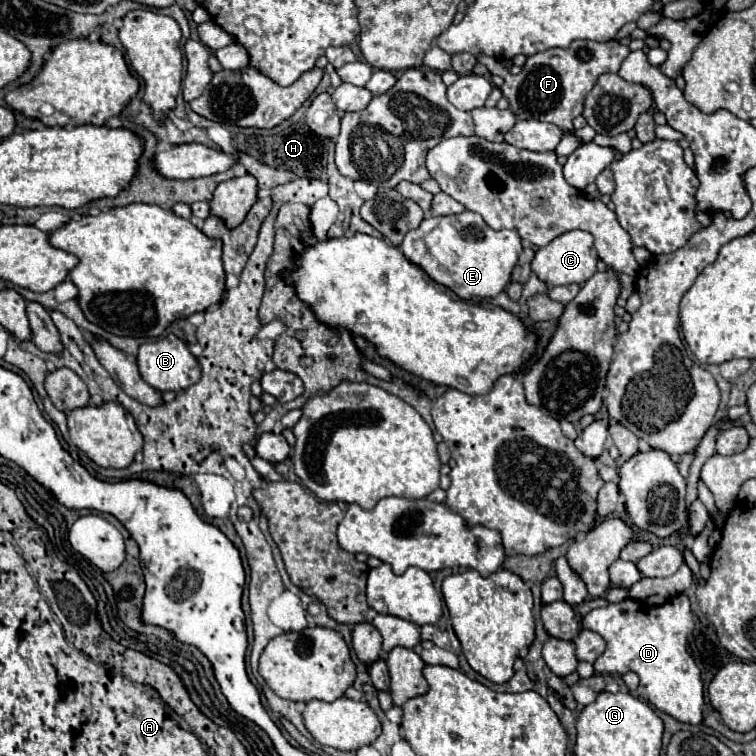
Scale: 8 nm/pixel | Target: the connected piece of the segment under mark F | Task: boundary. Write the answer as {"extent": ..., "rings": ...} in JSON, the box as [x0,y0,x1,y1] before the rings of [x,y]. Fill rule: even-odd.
{"extent":[502,40,630,130],"rings":[[[574,40],[570,48],[550,48],[528,56],[518,76],[506,76],[502,84],[502,94],[508,98],[510,110],[518,118],[534,118],[542,122],[552,122],[560,130],[574,130],[572,120],[582,114],[584,98],[596,84],[598,76],[604,72],[618,72],[622,60],[628,54],[630,48],[620,44],[618,40]]]}

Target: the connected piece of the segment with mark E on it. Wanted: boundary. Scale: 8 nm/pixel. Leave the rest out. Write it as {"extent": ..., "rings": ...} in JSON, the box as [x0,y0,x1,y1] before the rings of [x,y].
{"extent":[400,212,522,300],"rings":[[[462,212],[456,216],[428,216],[422,224],[410,230],[400,250],[404,256],[422,266],[422,270],[442,286],[448,286],[462,300],[484,300],[498,296],[510,282],[522,242],[516,230],[494,230],[480,214]]]}

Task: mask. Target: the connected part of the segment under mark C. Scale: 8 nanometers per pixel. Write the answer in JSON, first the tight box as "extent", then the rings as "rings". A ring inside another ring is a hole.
{"extent":[532,230,598,286],"rings":[[[584,230],[564,232],[556,236],[548,246],[538,248],[532,260],[532,272],[548,286],[562,286],[562,284],[572,284],[572,282],[584,284],[596,272],[596,262],[598,262],[598,254],[592,242],[594,238],[590,232],[584,232]]]}

